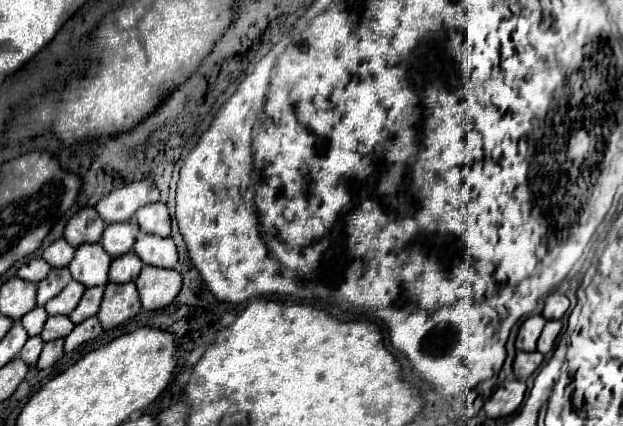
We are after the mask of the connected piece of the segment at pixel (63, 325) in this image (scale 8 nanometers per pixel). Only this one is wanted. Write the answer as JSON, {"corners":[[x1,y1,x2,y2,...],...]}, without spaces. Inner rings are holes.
{"corners":[[58,315,58,317,48,317,48,321,46,321,40,337,42,337,42,341,64,339,72,329,74,329,74,323,72,323,68,317,62,317,62,315]]}

